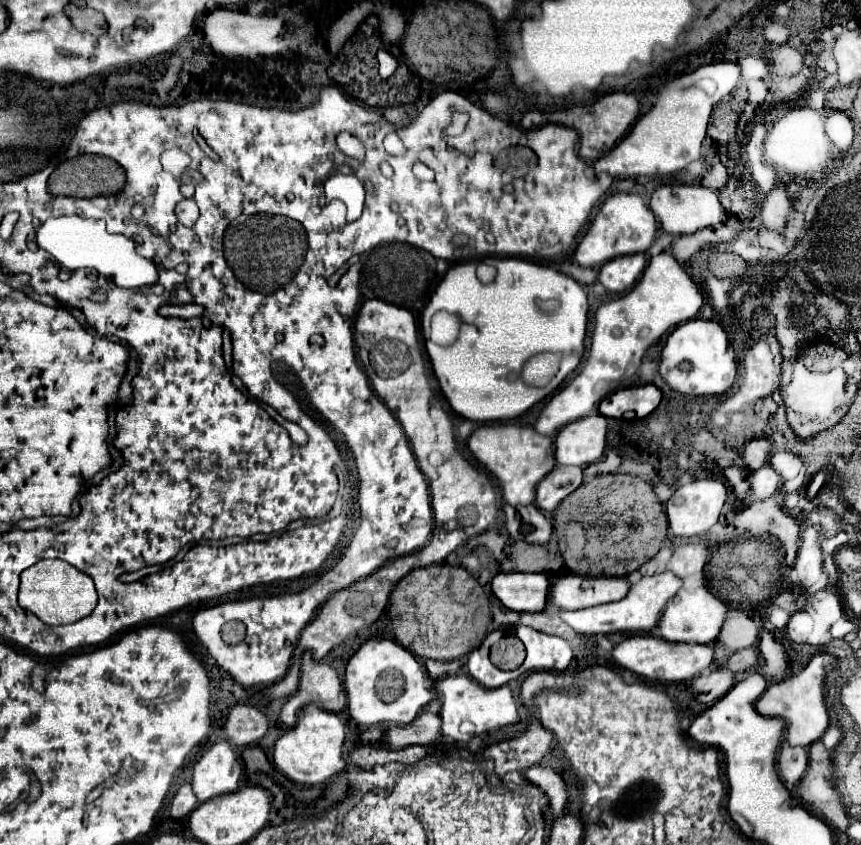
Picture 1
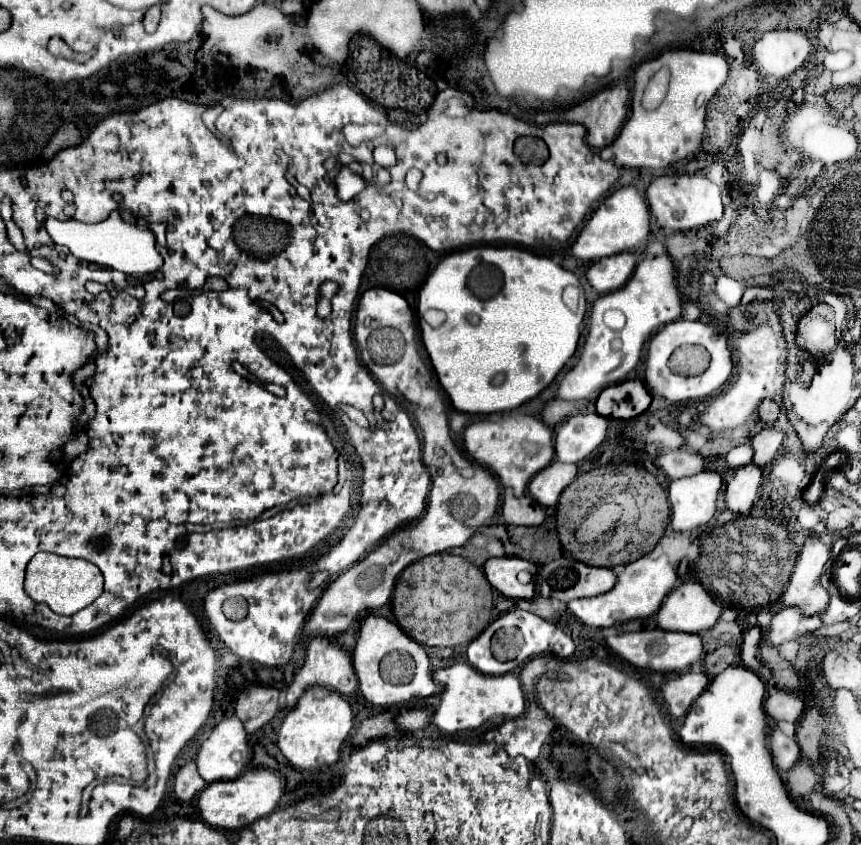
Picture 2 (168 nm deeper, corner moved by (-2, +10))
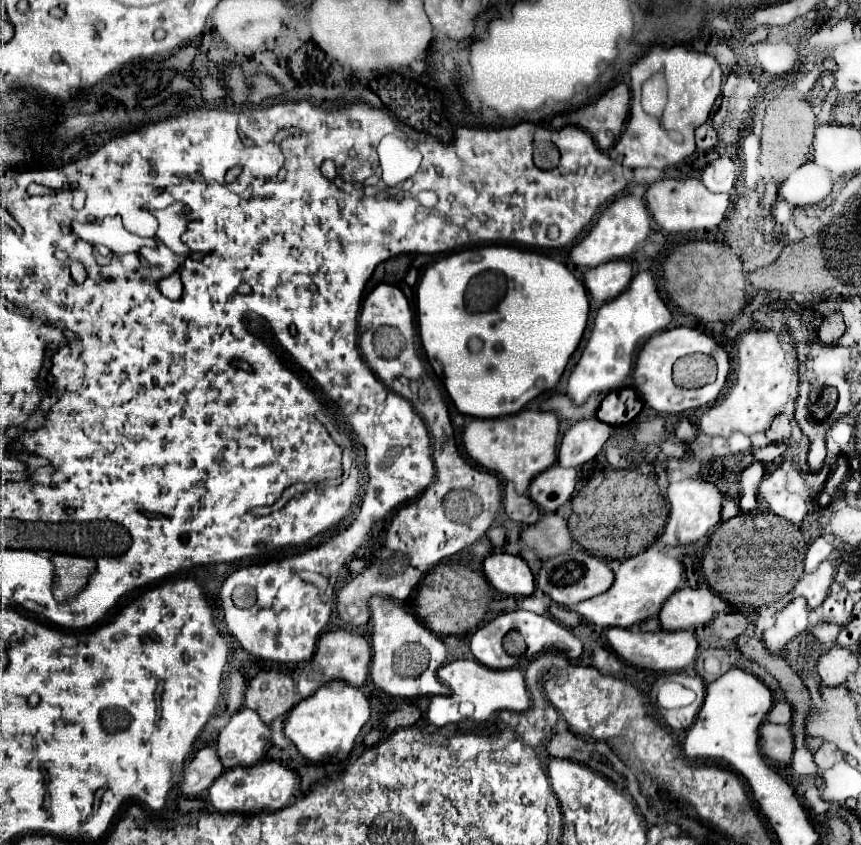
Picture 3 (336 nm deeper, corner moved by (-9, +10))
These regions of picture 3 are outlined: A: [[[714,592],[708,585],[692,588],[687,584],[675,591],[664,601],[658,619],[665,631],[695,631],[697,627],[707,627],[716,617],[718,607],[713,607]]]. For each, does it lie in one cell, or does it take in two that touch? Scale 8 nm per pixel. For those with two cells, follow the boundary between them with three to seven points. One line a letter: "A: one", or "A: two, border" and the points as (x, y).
A: one

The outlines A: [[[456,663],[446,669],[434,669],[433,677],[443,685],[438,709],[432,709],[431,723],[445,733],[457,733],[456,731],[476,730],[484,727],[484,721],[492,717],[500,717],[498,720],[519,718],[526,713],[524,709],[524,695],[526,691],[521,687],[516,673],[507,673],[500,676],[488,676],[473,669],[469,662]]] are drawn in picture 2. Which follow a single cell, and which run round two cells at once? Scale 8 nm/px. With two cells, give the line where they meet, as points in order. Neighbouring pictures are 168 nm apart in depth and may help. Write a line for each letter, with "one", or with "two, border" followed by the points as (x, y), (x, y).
A: one

